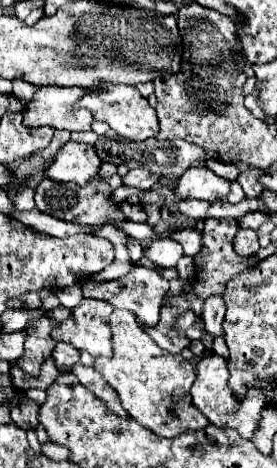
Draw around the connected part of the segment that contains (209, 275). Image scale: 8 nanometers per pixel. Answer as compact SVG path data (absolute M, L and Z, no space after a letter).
M226 217L226 219L206 219L202 225L202 249L194 255L194 269L196 269L196 279L190 285L190 293L206 301L212 295L224 295L224 287L230 279L230 275L238 275L240 271L246 271L246 267L256 267L258 257L240 257L233 249L233 240L239 230L236 219Z

